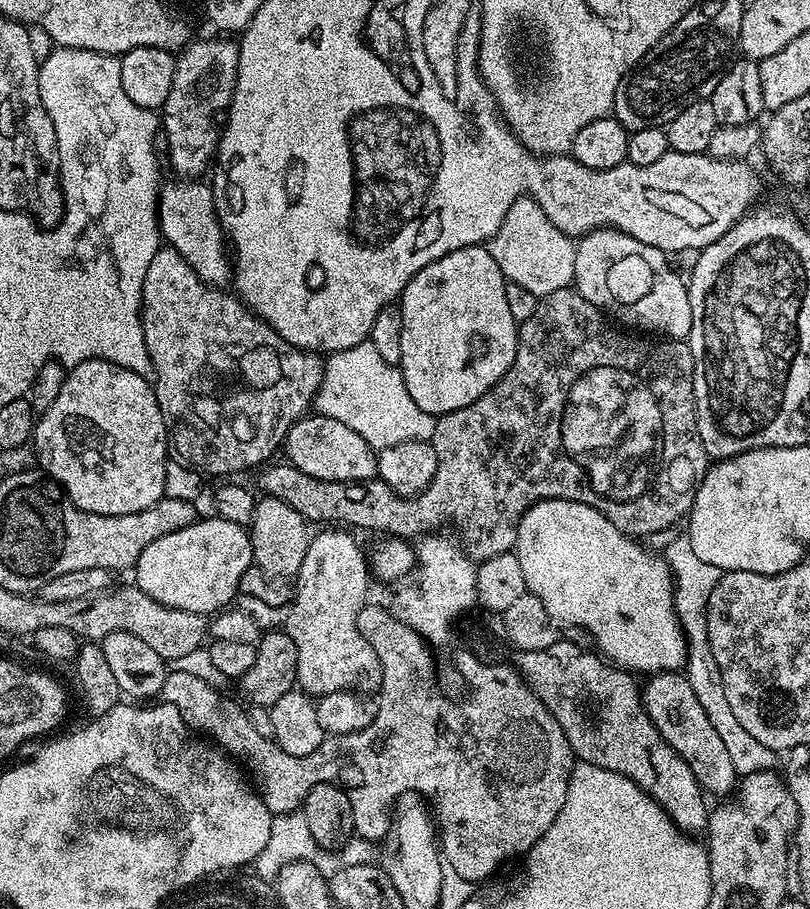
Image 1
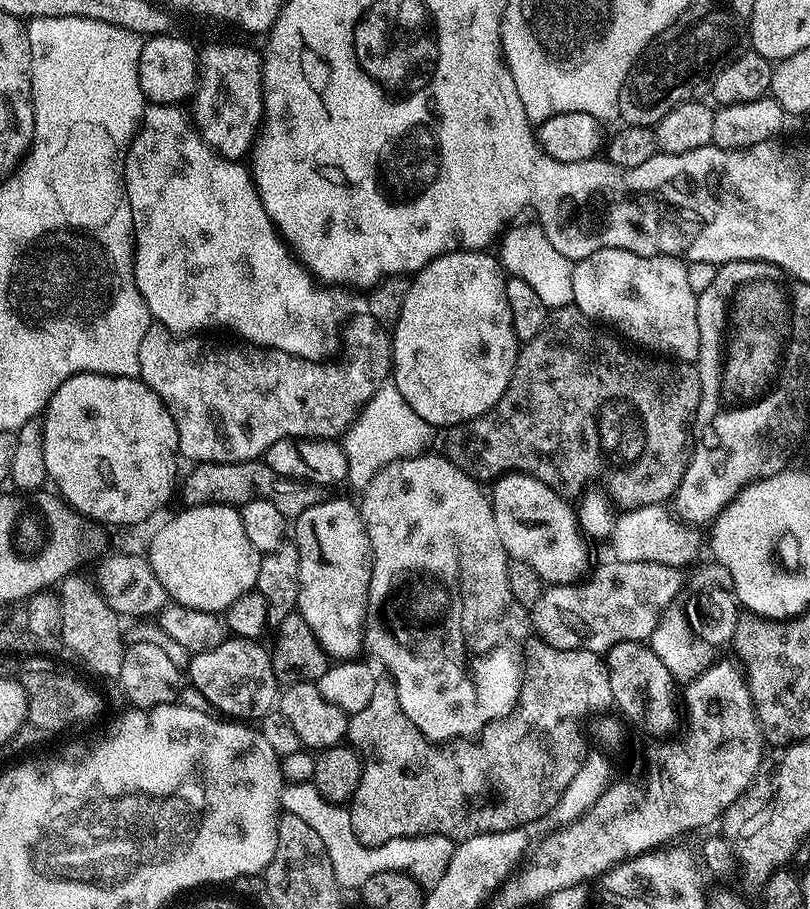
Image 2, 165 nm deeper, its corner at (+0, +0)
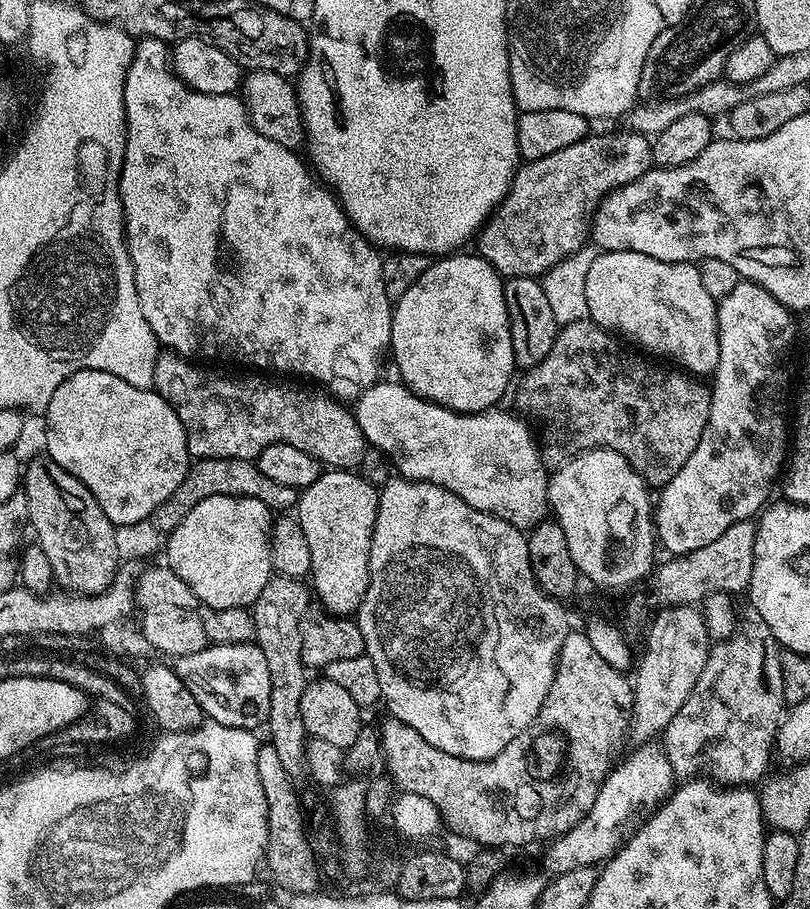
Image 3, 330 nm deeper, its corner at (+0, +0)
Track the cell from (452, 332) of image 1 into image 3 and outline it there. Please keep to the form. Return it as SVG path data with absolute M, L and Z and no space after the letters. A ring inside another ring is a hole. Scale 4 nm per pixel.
M448 254L443 258L437 259L426 270L426 274L422 274L422 278L418 278L418 282L414 282L414 286L410 286L410 290L406 290L406 294L402 294L400 300L395 301L392 310L392 343L390 345L390 356L396 359L396 368L400 371L399 379L404 387L411 390L416 396L421 396L423 400L428 400L432 404L441 404L444 408L449 408L455 412L487 412L504 396L504 391L508 388L508 383L512 380L512 372L517 371L516 359L514 358L514 346L512 345L512 335L510 334L510 326L508 325L508 311L506 310L506 298L504 297L504 280L500 273L494 270L494 266L490 266L490 262L486 262L478 254L472 256L460 256L464 254Z

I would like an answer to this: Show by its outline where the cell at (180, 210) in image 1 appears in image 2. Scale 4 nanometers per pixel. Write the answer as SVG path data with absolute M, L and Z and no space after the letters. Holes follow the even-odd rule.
M148 104L145 107L144 117L140 119L140 129L136 131L136 136L128 147L128 157L124 159L124 192L128 196L132 215L136 285L146 302L149 317L155 323L162 324L177 334L200 334L203 333L200 332L203 328L229 328L240 335L237 337L241 341L255 344L258 348L282 350L286 354L294 354L307 360L324 360L331 357L328 355L332 351L335 353L341 347L342 325L346 319L344 296L340 293L343 291L332 286L321 286L312 273L296 259L266 214L262 198L252 181L251 171L241 161L228 160L214 151L200 137L189 113L183 107L174 104Z

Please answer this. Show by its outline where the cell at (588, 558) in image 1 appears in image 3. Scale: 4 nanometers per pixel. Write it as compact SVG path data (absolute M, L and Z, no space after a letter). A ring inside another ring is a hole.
M377 382L371 384L361 396L356 397L354 401L354 415L358 426L362 430L365 441L381 456L390 461L391 467L396 468L401 477L406 480L421 480L422 482L430 482L431 484L440 484L446 490L453 492L458 498L462 498L462 502L466 502L470 506L474 506L474 510L482 510L489 512L491 516L501 516L506 522L510 522L515 528L521 530L531 530L549 515L550 509L548 506L548 478L550 475L549 469L546 467L546 461L542 455L541 449L538 447L538 440L532 437L532 432L528 429L529 421L523 415L512 412L496 412L500 410L489 410L487 412L455 412L449 408L444 408L441 404L432 404L428 400L423 400L421 396L416 396L411 390L404 387L403 383L395 382L396 384L383 384Z

